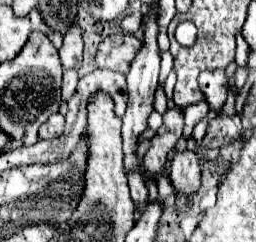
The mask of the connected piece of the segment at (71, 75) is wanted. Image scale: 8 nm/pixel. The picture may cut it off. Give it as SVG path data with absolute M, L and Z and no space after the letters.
M65 70L63 72L63 84L61 84L61 98L63 102L67 102L77 86L77 72L75 70Z

